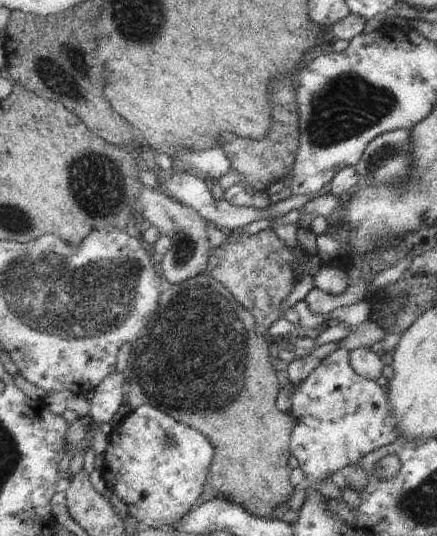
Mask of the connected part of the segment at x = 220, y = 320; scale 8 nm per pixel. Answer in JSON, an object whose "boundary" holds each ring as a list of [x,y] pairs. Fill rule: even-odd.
{"boundary":[[[204,273],[175,285],[166,285],[163,289],[157,314],[152,317],[150,324],[152,326],[148,326],[148,330],[143,330],[142,340],[138,339],[132,344],[132,349],[134,354],[136,354],[136,362],[134,362],[132,382],[130,382],[130,389],[128,390],[128,405],[132,409],[137,409],[144,405],[156,407],[177,421],[191,427],[196,427],[211,440],[212,446],[215,446],[215,460],[212,463],[210,474],[207,478],[206,488],[204,488],[206,500],[211,501],[212,498],[217,499],[220,497],[227,498],[232,502],[242,505],[248,512],[257,517],[267,519],[281,518],[282,513],[289,510],[286,504],[292,498],[294,488],[296,488],[290,482],[291,469],[290,464],[288,464],[290,456],[293,455],[291,451],[291,438],[296,421],[290,413],[285,413],[279,409],[277,398],[283,385],[283,376],[272,369],[270,356],[273,354],[273,351],[269,348],[269,342],[266,342],[266,338],[263,338],[263,335],[256,330],[254,315],[247,308],[244,308],[241,302],[238,302],[238,299],[232,294],[231,290],[228,290],[227,286],[218,282],[211,273]]]}

